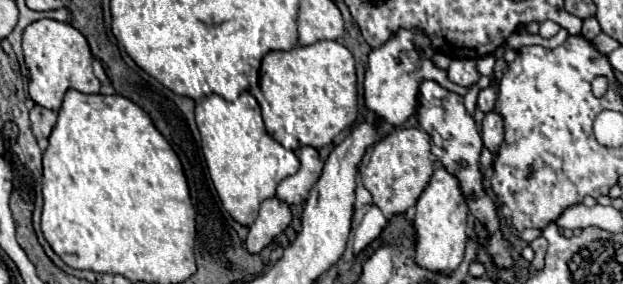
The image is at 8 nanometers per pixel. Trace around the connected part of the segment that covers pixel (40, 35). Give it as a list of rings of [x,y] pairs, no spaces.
[[[54,19],[34,21],[24,29],[22,35],[24,61],[30,73],[30,99],[50,111],[58,111],[66,91],[76,89],[80,93],[98,93],[100,81],[92,73],[92,53],[84,35],[70,23],[60,23]]]

